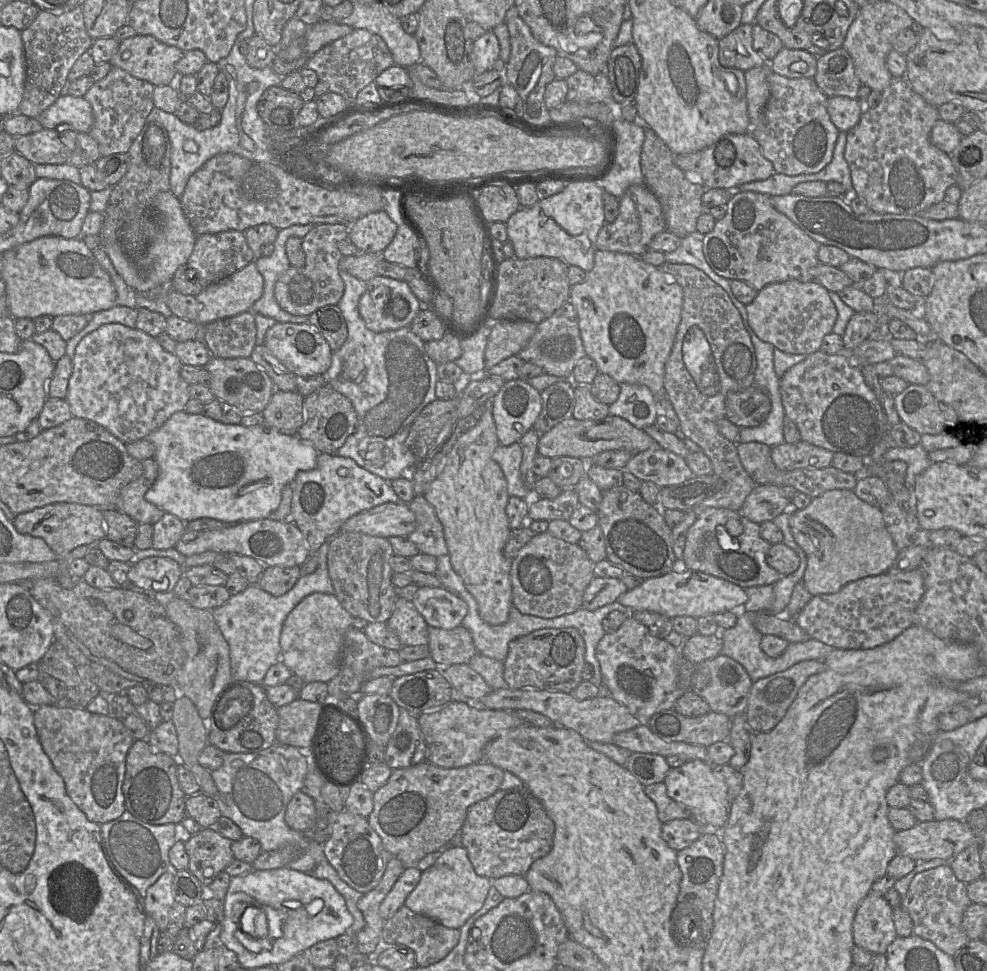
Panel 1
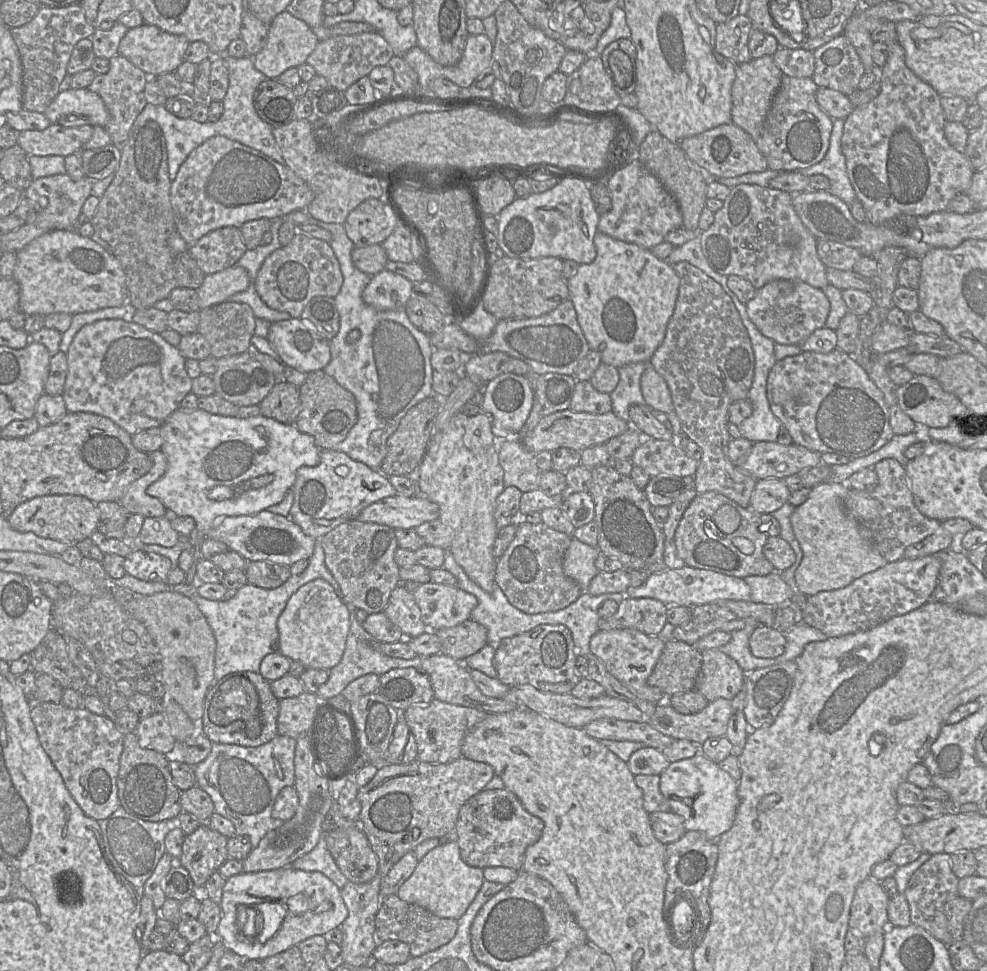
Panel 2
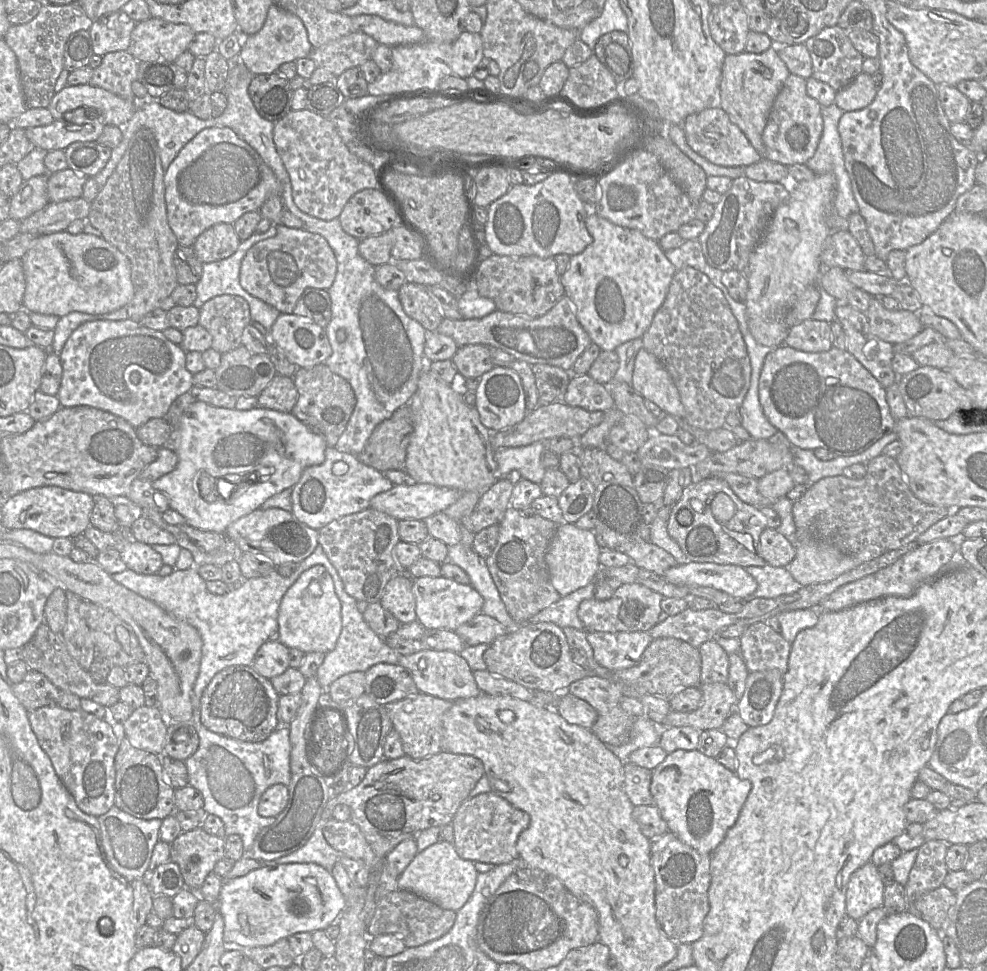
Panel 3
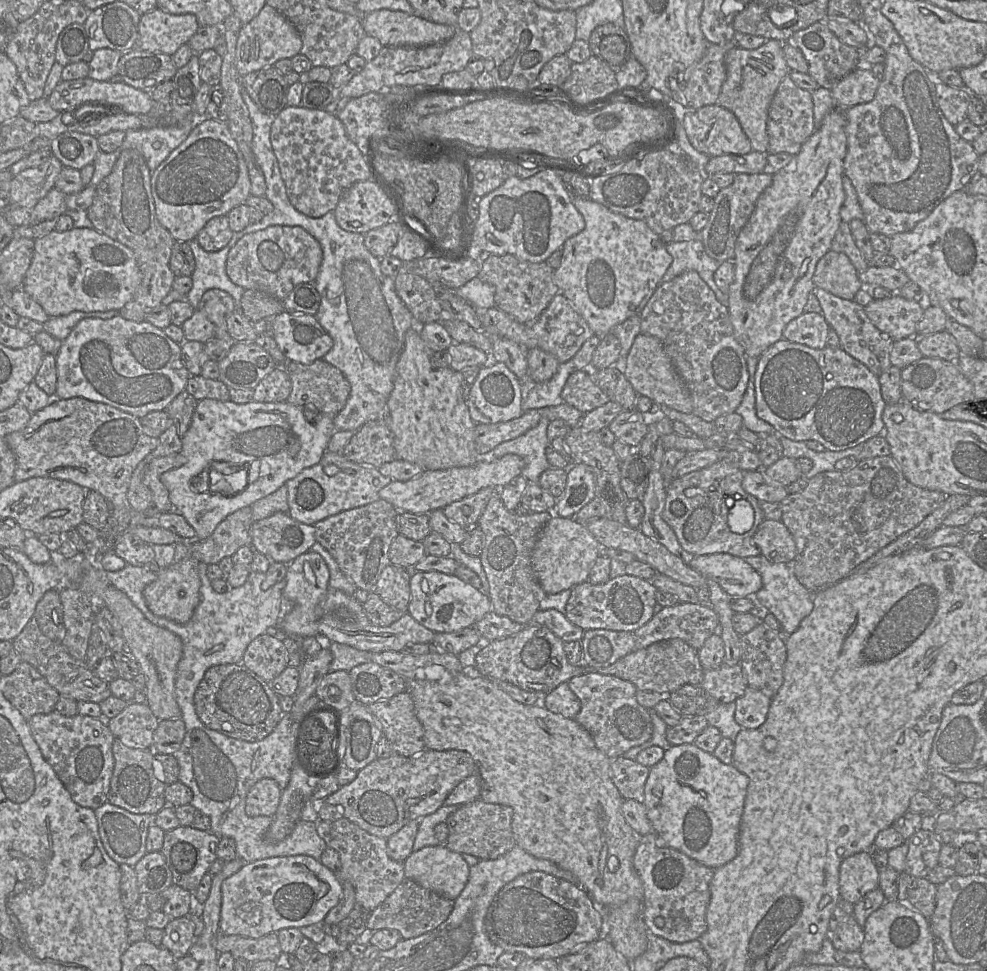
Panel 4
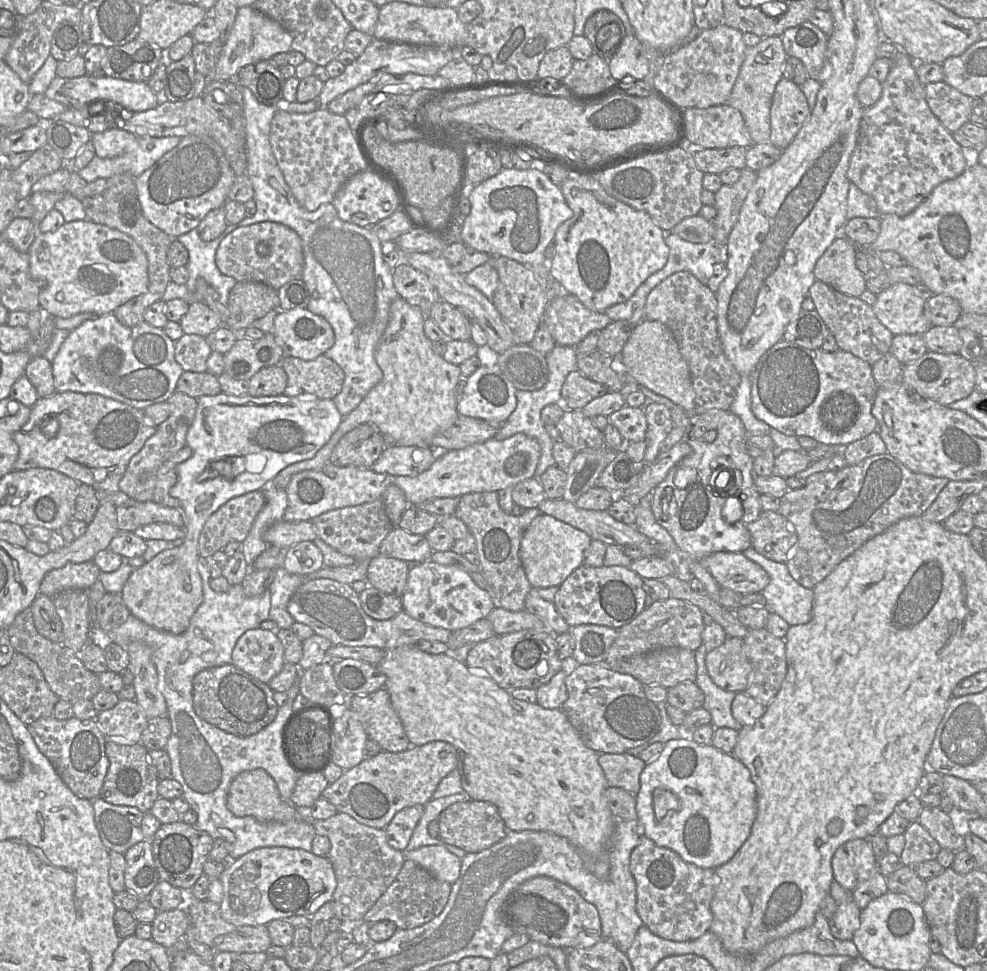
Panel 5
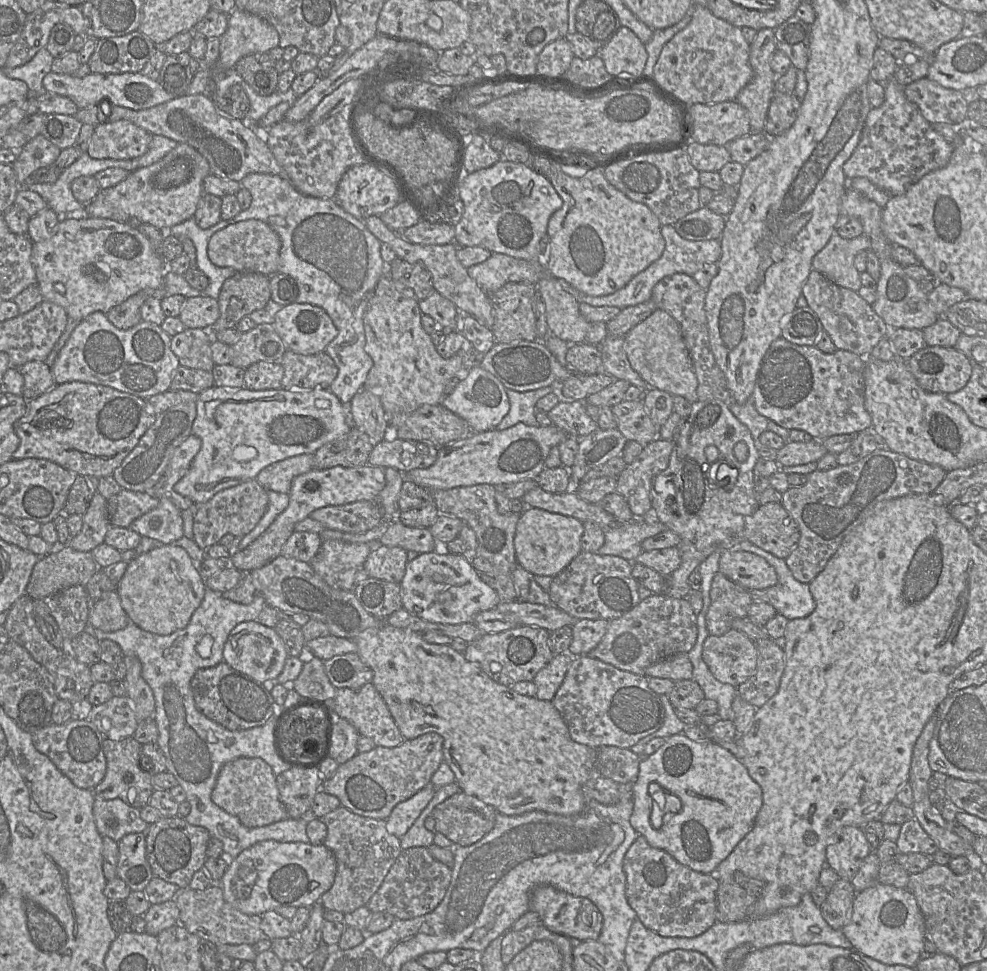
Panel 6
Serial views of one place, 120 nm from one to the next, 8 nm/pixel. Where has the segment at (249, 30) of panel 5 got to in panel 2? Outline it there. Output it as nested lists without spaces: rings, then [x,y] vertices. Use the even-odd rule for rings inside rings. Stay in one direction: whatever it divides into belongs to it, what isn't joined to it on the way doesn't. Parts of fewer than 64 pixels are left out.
[[[286,10],[279,13],[268,25],[268,39],[264,48],[252,57],[255,68],[268,79],[278,77],[291,67],[299,67],[306,63],[308,56],[314,51],[318,39],[311,28]]]

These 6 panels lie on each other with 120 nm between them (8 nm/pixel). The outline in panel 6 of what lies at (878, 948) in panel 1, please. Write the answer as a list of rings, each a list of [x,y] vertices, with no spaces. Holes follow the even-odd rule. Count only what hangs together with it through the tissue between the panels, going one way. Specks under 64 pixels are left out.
[[[844,826],[826,847],[826,864],[840,878],[851,882],[871,852],[872,848],[859,827]]]

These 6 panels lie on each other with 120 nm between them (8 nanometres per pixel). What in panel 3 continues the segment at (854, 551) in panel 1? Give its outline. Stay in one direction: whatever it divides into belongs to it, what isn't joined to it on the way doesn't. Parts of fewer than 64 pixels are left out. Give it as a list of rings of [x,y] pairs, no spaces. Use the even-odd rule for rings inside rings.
[[[799,539],[795,558],[785,567],[802,587],[831,581],[862,563],[817,539]]]

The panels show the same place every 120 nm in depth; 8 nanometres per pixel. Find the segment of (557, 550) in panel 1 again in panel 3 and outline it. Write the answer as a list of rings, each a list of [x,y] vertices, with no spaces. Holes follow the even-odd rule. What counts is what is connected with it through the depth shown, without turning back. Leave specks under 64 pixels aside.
[[[511,506],[499,523],[497,545],[486,558],[486,565],[509,615],[518,623],[525,623],[562,597],[553,587],[545,563],[545,553],[557,527],[538,514],[524,517]]]

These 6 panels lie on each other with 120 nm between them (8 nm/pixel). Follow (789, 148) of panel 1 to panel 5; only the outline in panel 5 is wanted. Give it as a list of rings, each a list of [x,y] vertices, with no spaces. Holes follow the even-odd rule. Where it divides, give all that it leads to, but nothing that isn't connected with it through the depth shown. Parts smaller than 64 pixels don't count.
[[[782,78],[776,85],[770,108],[770,142],[780,150],[786,149],[811,110],[800,86]]]

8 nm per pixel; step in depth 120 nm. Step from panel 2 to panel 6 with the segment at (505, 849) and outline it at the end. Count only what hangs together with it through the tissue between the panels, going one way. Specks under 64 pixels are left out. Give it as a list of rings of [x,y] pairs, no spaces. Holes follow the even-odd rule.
[[[460,792],[438,804],[432,811],[435,829],[453,843],[470,846],[495,826],[497,811],[477,797]]]

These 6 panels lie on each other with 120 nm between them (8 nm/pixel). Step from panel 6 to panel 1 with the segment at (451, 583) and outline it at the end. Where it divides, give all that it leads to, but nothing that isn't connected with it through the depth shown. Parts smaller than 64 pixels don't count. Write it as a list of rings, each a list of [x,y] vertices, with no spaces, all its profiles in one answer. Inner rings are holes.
[[[419,587],[411,601],[430,627],[453,629],[468,612],[467,604],[444,587]]]

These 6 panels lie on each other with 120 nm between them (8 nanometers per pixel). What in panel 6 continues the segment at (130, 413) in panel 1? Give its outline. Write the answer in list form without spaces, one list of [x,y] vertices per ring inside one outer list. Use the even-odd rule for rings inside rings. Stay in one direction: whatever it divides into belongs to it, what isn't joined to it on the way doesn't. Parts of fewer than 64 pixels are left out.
[[[94,312],[77,324],[60,350],[51,367],[51,372],[56,384],[73,381],[93,383],[148,399],[170,389],[172,377],[180,366],[177,357],[171,350],[170,343],[171,336],[164,332],[159,325],[142,320],[128,330],[121,330],[109,321],[107,314]]]

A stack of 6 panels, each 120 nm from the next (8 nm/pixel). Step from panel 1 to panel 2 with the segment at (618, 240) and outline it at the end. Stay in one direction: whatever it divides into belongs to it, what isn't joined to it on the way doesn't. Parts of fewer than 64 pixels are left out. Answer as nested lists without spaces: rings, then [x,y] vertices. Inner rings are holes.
[[[634,159],[606,179],[606,186],[611,193],[612,208],[600,215],[598,231],[614,239],[652,249],[662,243],[669,232],[683,227],[677,201],[639,159]]]

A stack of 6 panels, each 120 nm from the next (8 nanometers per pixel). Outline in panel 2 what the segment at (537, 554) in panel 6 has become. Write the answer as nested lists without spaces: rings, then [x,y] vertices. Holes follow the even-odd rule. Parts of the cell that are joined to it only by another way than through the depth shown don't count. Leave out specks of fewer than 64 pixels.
[[[572,537],[563,559],[564,574],[579,583],[583,592],[598,573],[595,560],[599,555],[598,547],[593,547]]]

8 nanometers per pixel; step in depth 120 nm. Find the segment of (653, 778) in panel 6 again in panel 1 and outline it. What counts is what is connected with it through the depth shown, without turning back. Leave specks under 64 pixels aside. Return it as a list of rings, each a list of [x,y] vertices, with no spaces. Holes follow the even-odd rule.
[[[689,760],[677,768],[671,768],[663,782],[668,796],[682,805],[690,813],[691,819],[704,830],[722,830],[728,821],[731,803],[728,787],[715,767],[702,760]]]

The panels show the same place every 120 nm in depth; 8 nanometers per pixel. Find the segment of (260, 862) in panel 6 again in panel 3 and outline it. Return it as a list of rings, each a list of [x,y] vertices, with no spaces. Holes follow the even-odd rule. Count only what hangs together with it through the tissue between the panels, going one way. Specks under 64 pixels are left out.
[[[315,863],[265,866],[244,876],[223,881],[218,903],[218,912],[224,919],[223,939],[229,948],[270,946],[296,933],[325,930],[331,924],[337,923],[345,908],[345,897],[332,873]]]

